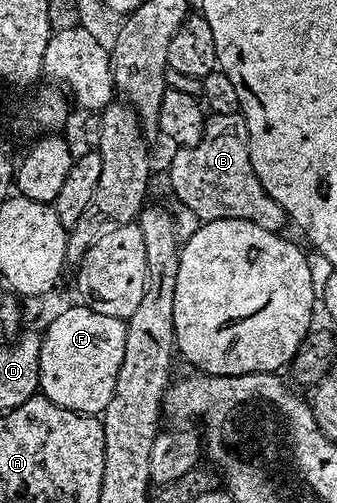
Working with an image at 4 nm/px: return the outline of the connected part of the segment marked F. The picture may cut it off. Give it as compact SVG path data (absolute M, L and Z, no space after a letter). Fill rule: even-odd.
M84 304L61 310L43 330L39 354L39 390L47 400L80 414L100 415L115 392L115 380L127 348L126 319L103 316Z

